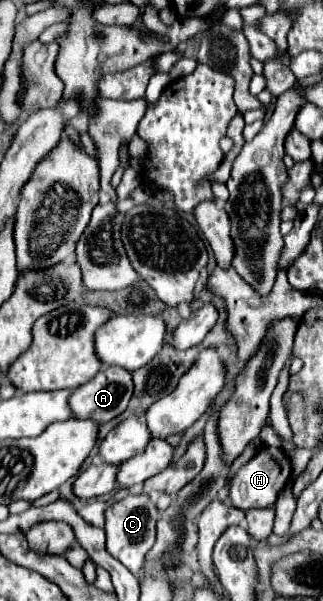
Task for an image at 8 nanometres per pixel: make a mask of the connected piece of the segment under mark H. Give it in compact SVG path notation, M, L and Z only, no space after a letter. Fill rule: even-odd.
M261 449L253 459L249 459L231 479L229 501L237 509L249 511L253 507L271 509L277 503L279 493L285 489L291 467L285 459L281 463L273 459L267 449Z

